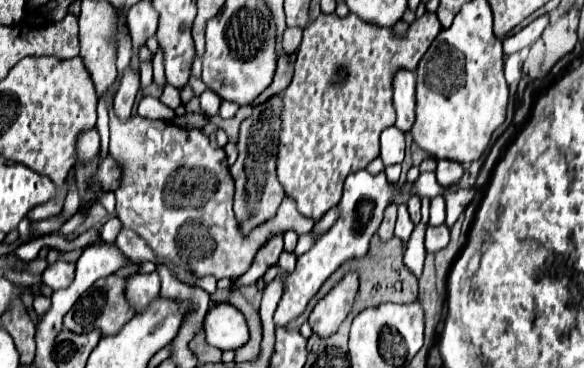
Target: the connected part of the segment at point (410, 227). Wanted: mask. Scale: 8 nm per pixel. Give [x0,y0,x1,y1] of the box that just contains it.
[396,205,414,249]

